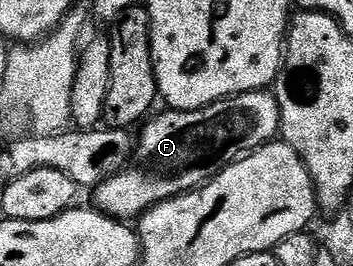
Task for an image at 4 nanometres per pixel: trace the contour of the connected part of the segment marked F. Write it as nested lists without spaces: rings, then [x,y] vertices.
[[[266,89],[233,95],[204,109],[167,110],[165,114],[155,114],[141,128],[134,171],[133,167],[122,171],[93,188],[93,206],[102,214],[123,221],[137,220],[158,204],[210,183],[226,167],[239,163],[264,144],[275,142],[282,129],[278,96]]]

